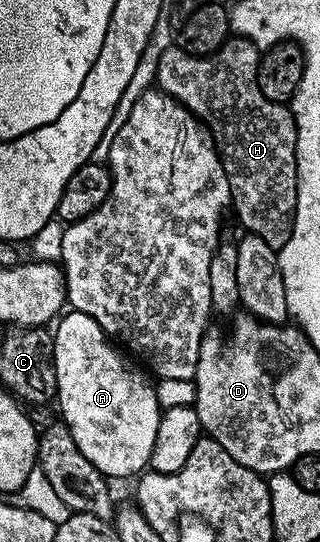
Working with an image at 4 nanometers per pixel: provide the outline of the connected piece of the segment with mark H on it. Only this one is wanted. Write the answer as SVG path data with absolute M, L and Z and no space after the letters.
M237 35L217 49L215 53L198 57L182 48L181 44L171 44L158 64L157 88L176 99L210 130L214 136L214 146L222 160L224 171L230 184L232 213L238 216L246 233L254 233L268 247L275 251L284 247L294 230L294 216L298 202L298 168L296 167L296 139L298 128L294 115L285 104L270 101L258 86L258 62L260 50L251 41Z

